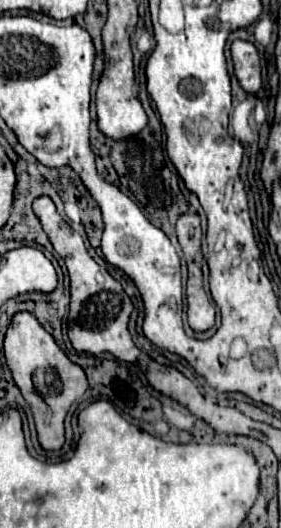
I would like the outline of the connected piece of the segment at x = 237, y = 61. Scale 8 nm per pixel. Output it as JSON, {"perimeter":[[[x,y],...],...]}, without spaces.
{"perimeter":[[[237,39],[231,45],[231,55],[235,65],[235,77],[239,79],[241,87],[247,93],[257,93],[261,89],[261,63],[255,45]]]}

